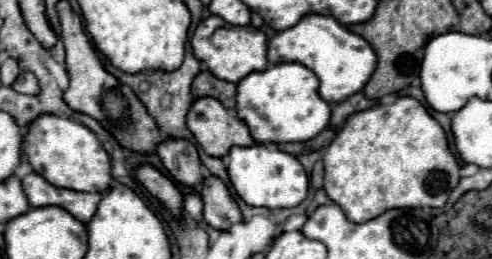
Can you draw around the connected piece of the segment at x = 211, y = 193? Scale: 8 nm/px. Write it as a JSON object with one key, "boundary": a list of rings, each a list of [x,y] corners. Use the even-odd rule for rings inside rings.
{"boundary":[[[207,175],[207,179],[201,185],[201,197],[205,203],[203,217],[213,229],[227,231],[241,221],[241,211],[237,203],[231,199],[221,179]]]}

